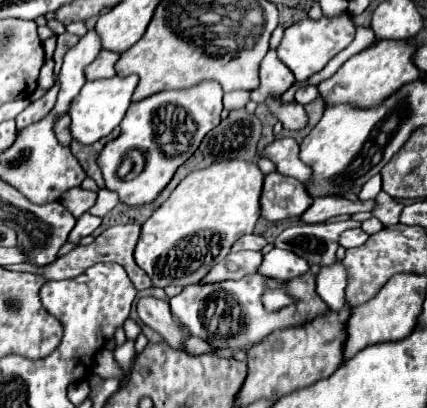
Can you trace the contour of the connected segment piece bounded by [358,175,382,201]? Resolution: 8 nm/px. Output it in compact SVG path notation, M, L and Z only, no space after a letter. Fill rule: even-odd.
M374 175L364 187L362 187L362 191L358 193L358 197L360 199L376 199L378 197L378 193L382 191L382 187L380 187L380 175Z

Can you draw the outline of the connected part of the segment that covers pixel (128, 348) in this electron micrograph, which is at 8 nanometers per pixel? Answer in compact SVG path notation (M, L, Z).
M126 341L122 347L118 347L118 349L114 351L114 357L116 357L116 361L128 371L134 353L136 353L136 351L134 351L134 341Z

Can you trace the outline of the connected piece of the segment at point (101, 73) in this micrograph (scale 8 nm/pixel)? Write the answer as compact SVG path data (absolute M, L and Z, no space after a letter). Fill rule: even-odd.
M100 51L100 55L88 65L86 79L94 81L94 79L108 79L114 75L114 63L118 61L118 53L110 53L110 51Z

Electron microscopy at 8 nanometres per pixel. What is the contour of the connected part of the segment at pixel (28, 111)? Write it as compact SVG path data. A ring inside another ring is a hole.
M56 79L54 87L52 87L52 89L48 89L44 97L40 97L40 99L38 99L38 101L34 101L34 103L30 103L30 105L28 105L28 107L26 107L26 109L16 117L16 125L18 125L18 129L28 127L28 125L32 125L32 123L40 121L42 117L46 117L46 115L54 109L54 105L56 105L58 91L60 91L60 81Z

